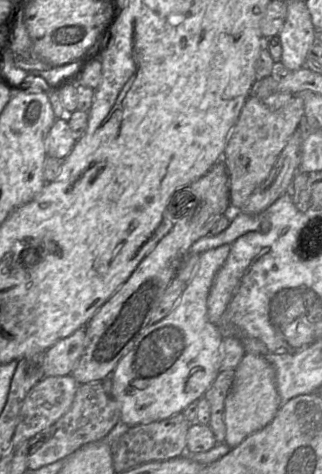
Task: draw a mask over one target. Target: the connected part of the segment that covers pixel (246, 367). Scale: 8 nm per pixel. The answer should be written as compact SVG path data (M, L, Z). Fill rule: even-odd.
M246 353L235 370L232 388L225 400L226 437L224 443L236 448L245 438L263 429L282 405L274 367L262 356Z

